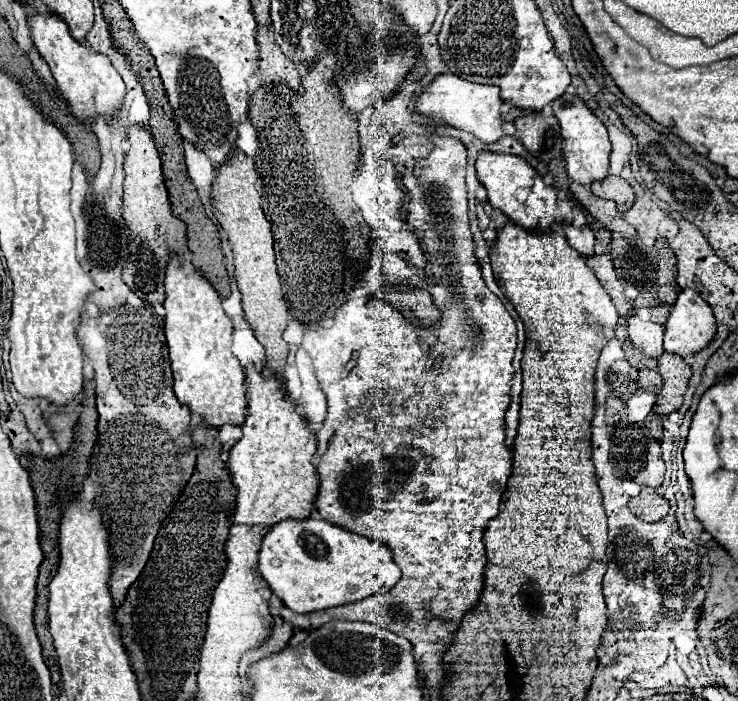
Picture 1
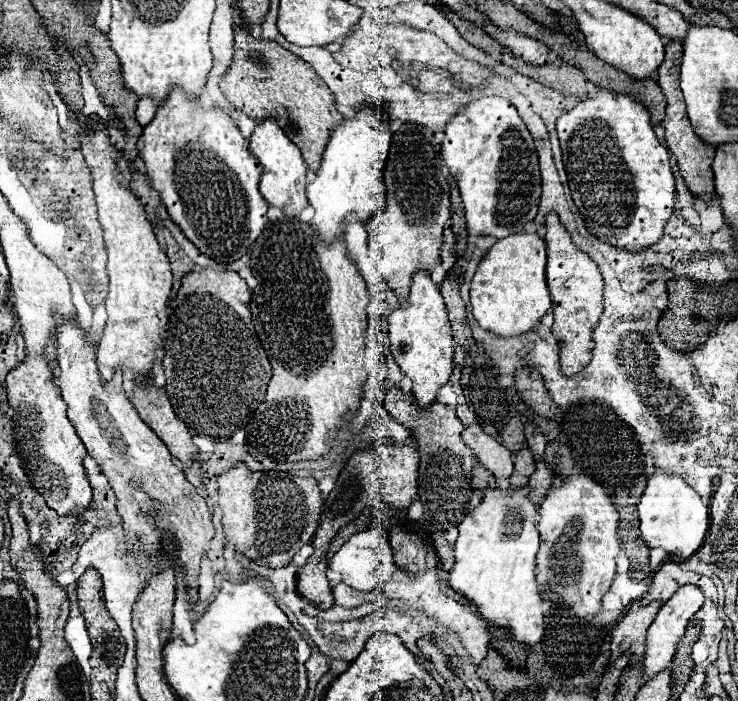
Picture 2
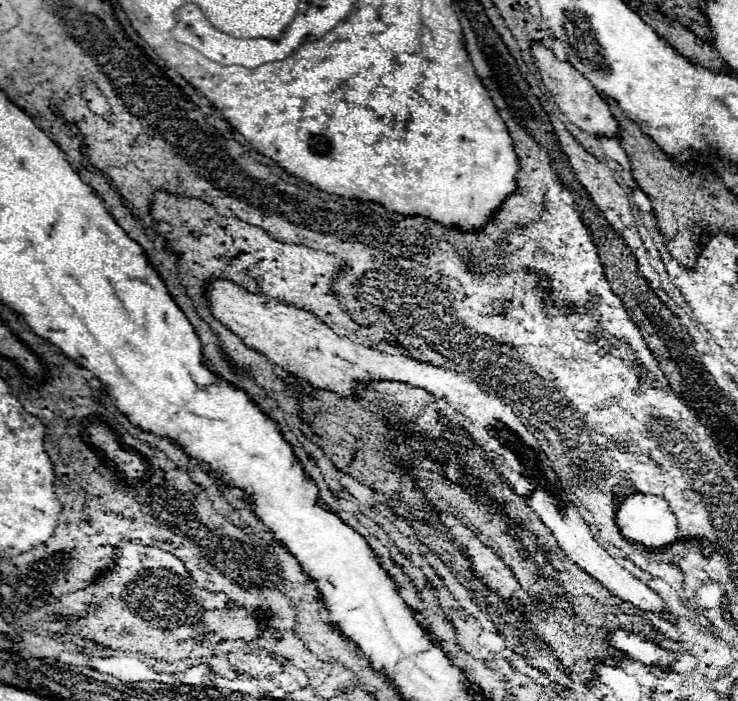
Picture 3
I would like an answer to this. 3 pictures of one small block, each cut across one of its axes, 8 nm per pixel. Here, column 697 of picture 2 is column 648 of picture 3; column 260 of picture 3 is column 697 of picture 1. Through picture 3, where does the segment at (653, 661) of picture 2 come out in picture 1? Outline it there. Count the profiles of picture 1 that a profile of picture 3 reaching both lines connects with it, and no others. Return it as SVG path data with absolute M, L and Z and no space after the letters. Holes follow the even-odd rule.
M690 288L678 294L672 314L666 322L666 352L688 356L706 348L716 336L716 320L712 308Z

